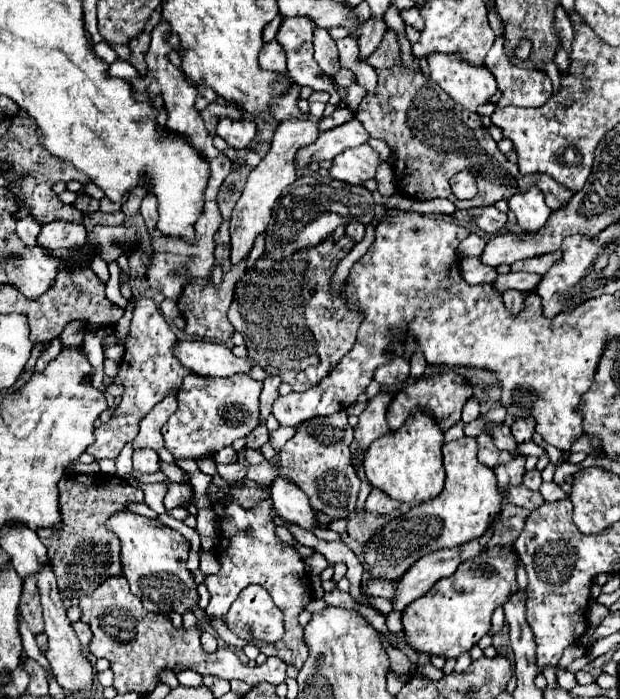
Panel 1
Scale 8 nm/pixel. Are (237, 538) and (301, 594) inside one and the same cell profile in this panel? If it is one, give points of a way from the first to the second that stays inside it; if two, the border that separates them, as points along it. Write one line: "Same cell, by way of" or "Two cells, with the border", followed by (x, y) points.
Same cell, by way of (289, 587)

